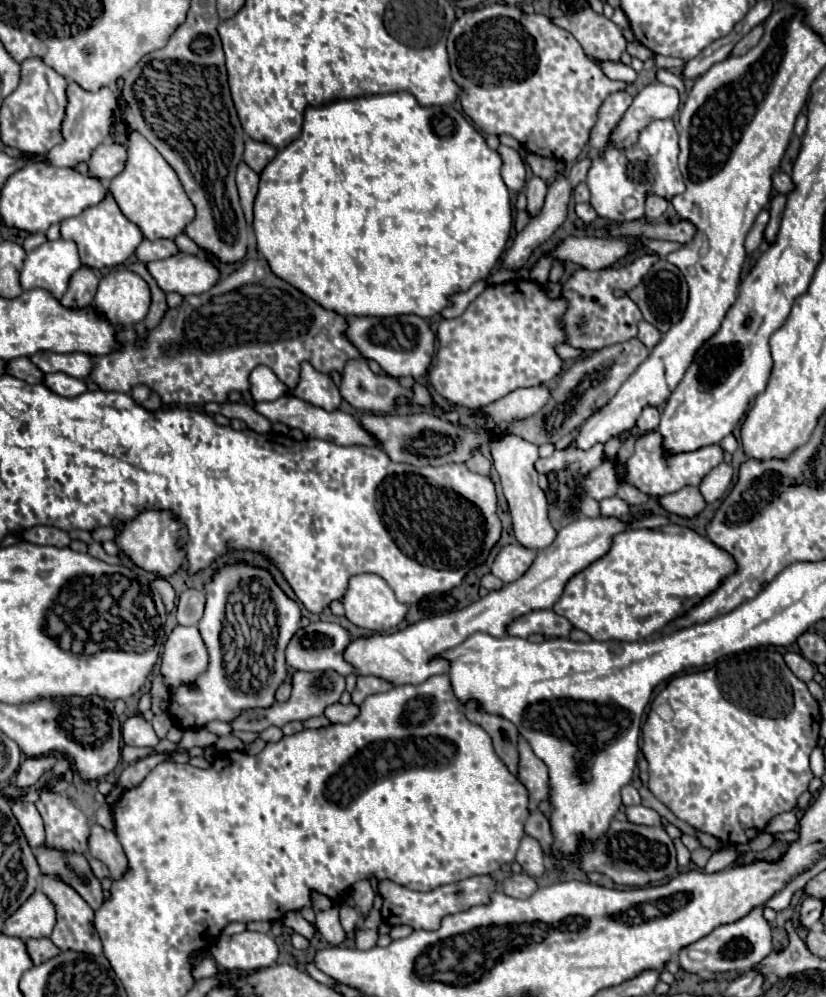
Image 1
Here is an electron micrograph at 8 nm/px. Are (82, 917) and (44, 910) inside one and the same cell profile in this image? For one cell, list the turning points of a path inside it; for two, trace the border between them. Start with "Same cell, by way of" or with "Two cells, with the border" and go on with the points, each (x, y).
Two cells, with the border (38, 887), (52, 901), (56, 908), (57, 923), (49, 938)

